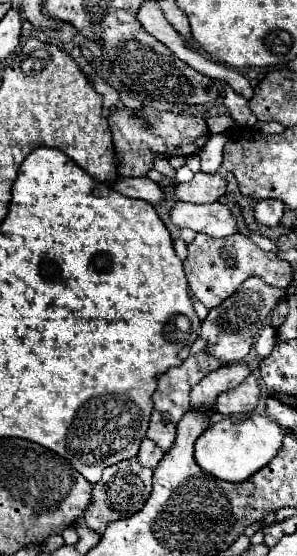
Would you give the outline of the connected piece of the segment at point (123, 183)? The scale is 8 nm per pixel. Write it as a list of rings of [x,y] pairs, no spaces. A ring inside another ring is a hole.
[[[119,178],[113,188],[117,192],[121,192],[123,196],[129,198],[139,198],[145,200],[153,206],[159,206],[165,202],[165,192],[149,178]]]

